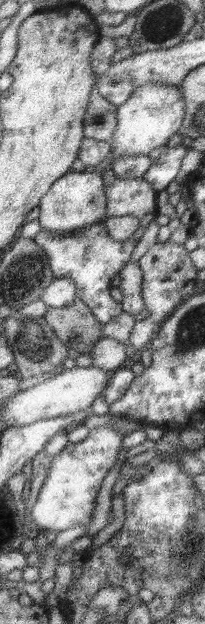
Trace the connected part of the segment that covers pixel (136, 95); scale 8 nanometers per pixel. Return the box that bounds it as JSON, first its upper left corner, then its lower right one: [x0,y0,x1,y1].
[107,82,184,169]

